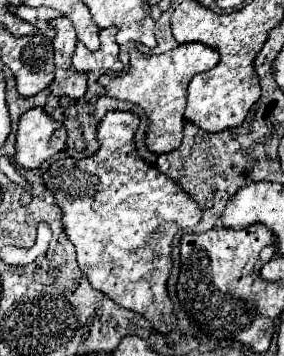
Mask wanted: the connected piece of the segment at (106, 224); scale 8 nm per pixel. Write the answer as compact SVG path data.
M108 112L98 126L100 150L86 160L62 160L44 172L46 188L54 190L58 204L64 212L64 230L70 242L76 246L78 266L88 276L90 284L110 296L122 308L148 318L158 332L170 332L172 324L172 300L166 284L172 270L172 238L182 228L192 228L202 218L198 202L184 192L172 178L154 170L152 164L142 160L136 152L134 134L140 126L140 118L132 112Z

